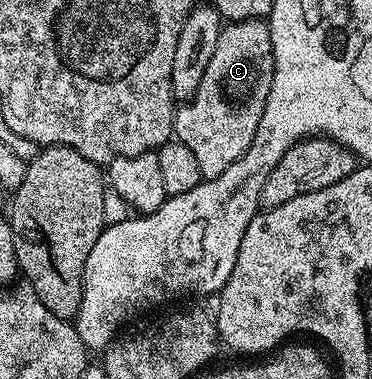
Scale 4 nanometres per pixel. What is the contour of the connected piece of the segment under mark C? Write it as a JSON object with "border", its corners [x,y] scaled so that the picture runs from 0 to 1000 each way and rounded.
{"border":[[[685,47],[659,58],[613,58],[594,77],[586,116],[575,116],[575,158],[554,169],[532,243],[468,301],[470,361],[500,380],[511,401],[522,401],[540,472],[597,464],[597,454],[608,454],[608,443],[618,443],[618,433],[629,433],[629,422],[640,422],[656,409],[661,391],[672,391],[672,369],[683,369],[683,348],[694,348],[694,317],[704,317],[704,296],[715,285],[715,253],[726,253],[734,190],[737,148],[718,55]]]}

